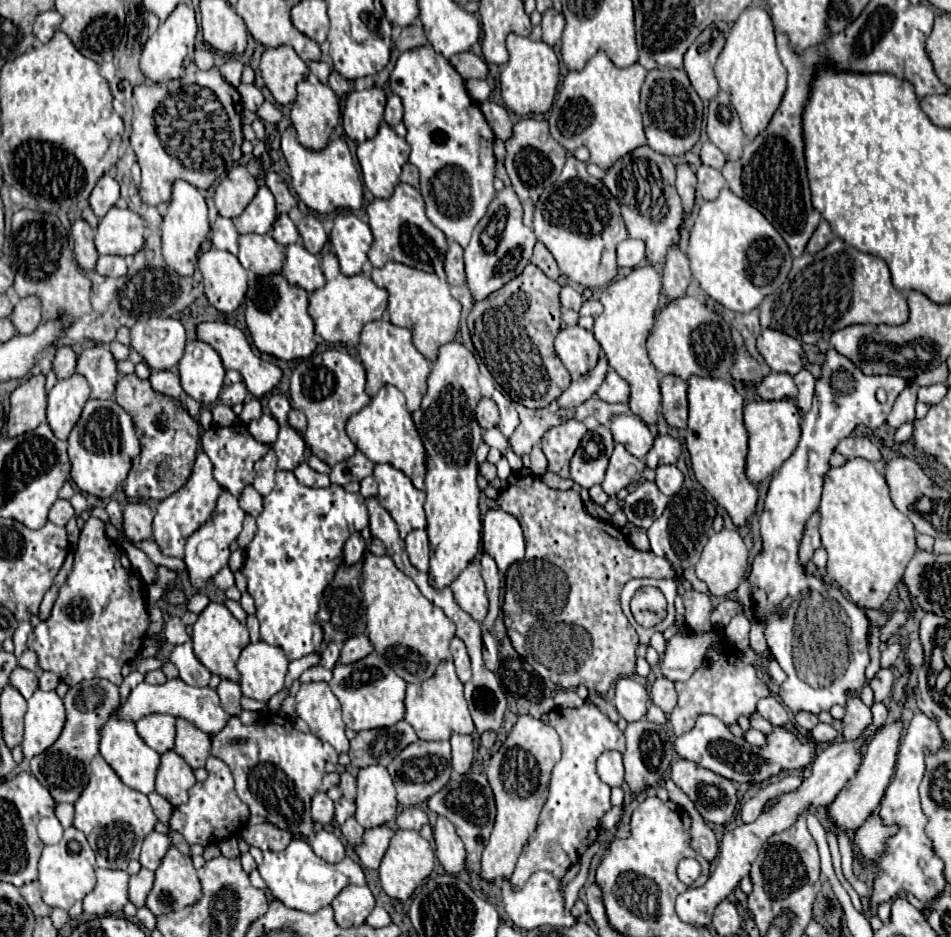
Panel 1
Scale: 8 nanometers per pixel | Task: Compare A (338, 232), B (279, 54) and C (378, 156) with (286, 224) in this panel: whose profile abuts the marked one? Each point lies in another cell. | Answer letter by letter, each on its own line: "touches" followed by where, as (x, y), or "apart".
A: apart
B: apart
C: apart

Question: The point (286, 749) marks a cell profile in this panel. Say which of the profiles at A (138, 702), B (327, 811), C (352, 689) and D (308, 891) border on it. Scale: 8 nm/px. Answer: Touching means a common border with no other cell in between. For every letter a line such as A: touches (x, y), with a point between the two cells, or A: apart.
A: touches (222, 727)
B: touches (310, 810)
C: apart
D: touches (301, 837)

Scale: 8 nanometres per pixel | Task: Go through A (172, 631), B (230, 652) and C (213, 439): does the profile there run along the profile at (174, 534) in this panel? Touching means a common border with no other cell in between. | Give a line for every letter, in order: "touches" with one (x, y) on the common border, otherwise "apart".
A: apart
B: apart
C: touches (212, 466)

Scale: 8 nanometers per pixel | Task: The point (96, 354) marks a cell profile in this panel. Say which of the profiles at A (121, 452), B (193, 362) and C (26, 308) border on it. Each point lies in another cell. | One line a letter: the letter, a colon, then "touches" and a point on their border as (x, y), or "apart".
A: touches (101, 399)
B: apart
C: apart

